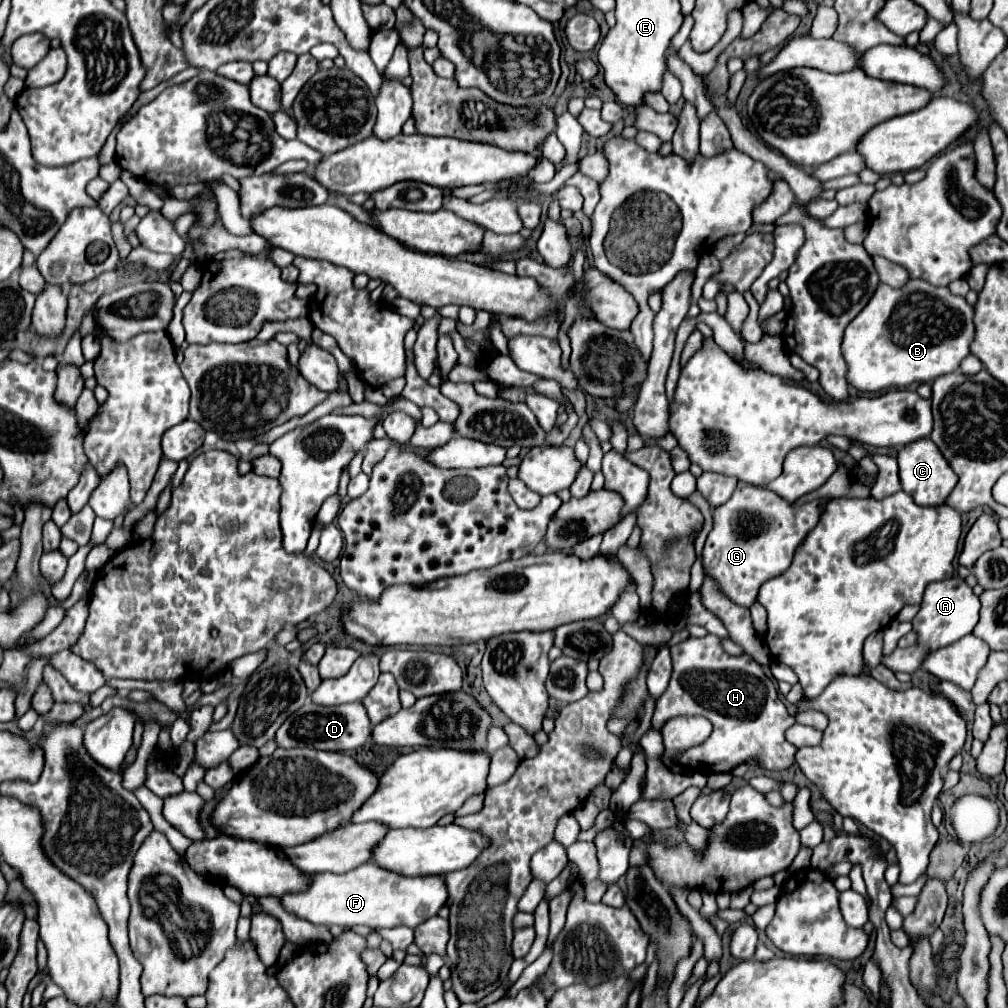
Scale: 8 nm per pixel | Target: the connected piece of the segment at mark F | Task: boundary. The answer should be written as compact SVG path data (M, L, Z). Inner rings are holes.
M364 863L362 867L356 867L348 873L342 875L312 875L312 885L306 893L288 893L282 899L282 905L286 911L296 913L302 919L308 919L316 925L342 925L342 927L352 927L352 925L368 925L368 927L416 927L436 915L448 901L448 887L444 883L442 875L426 875L426 877L404 877L394 871L388 871L384 867L378 867L376 863Z

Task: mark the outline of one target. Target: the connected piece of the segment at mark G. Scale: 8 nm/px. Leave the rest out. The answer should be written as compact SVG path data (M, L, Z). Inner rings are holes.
M746 485L736 489L728 503L714 509L714 527L704 545L704 573L712 575L734 603L750 607L762 583L790 567L796 547L816 527L826 503L828 499L818 499L796 509L766 487ZM748 521L750 527L746 531L744 525Z

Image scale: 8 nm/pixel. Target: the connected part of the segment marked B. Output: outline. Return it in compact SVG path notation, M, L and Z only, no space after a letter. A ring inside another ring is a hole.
M910 279L900 289L880 283L868 305L844 331L842 355L848 363L848 383L860 391L932 383L936 377L960 369L974 337L972 305L948 287L936 287L924 279Z

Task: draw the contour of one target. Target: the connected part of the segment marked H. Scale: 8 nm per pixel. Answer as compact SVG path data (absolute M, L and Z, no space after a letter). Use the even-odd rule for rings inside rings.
M706 635L702 639L688 637L686 641L670 647L670 653L672 653L674 671L668 689L656 701L652 727L662 727L670 717L678 717L678 715L702 715L710 719L714 727L712 735L702 745L696 745L684 755L680 755L682 767L698 773L728 773L750 757L756 757L760 765L768 771L784 771L790 765L794 765L796 747L786 741L784 733L788 727L796 723L796 719L786 711L774 683L766 677L762 667L750 655L740 655L740 657L728 655L722 647L722 639L716 635Z

